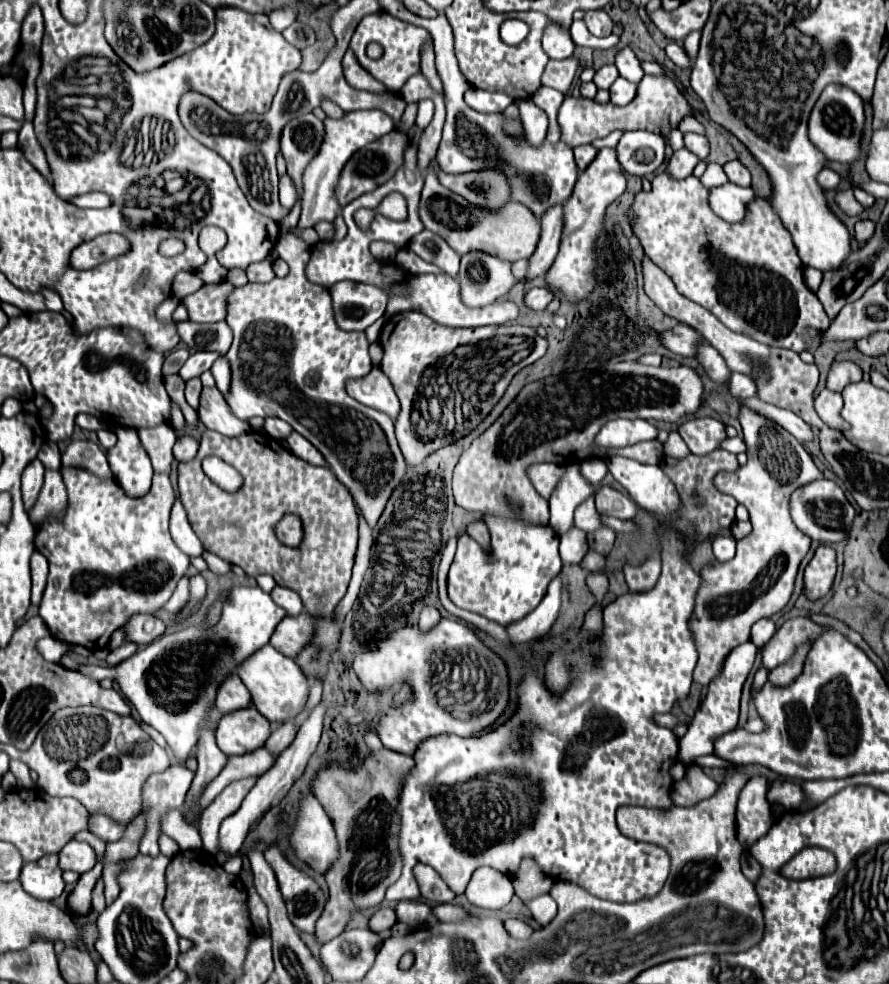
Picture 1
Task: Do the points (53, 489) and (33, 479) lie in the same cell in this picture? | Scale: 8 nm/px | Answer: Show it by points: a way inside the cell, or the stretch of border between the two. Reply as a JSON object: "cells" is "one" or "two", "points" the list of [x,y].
{"cells":"two","points":[[28,513],[32,511],[32,508],[34,507],[34,504],[36,504],[38,496],[42,491],[42,486],[44,486],[45,469]]}

